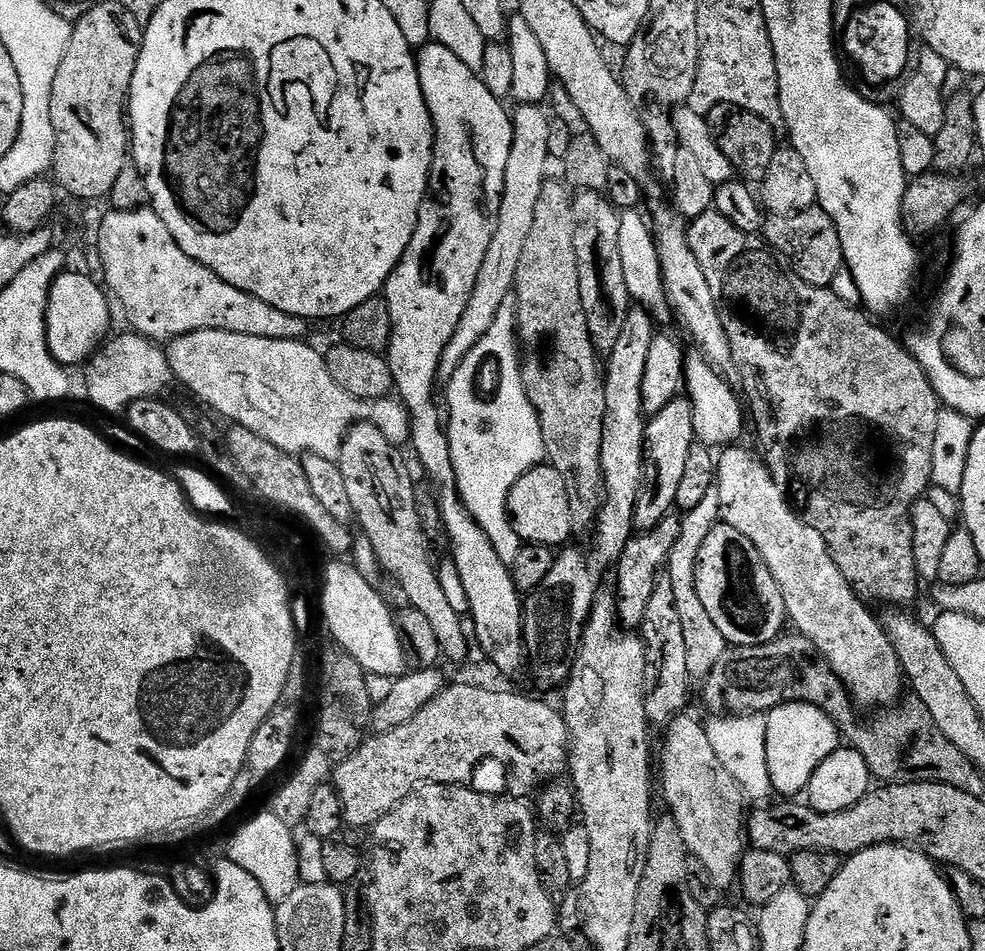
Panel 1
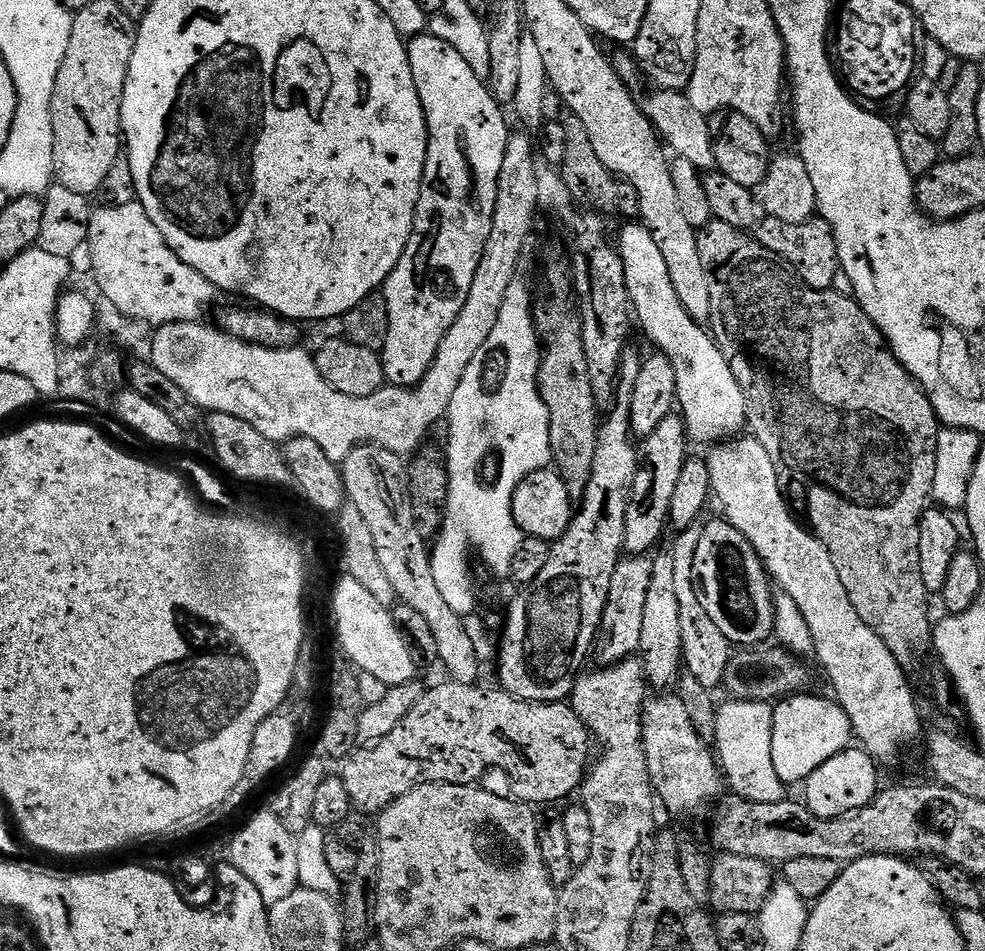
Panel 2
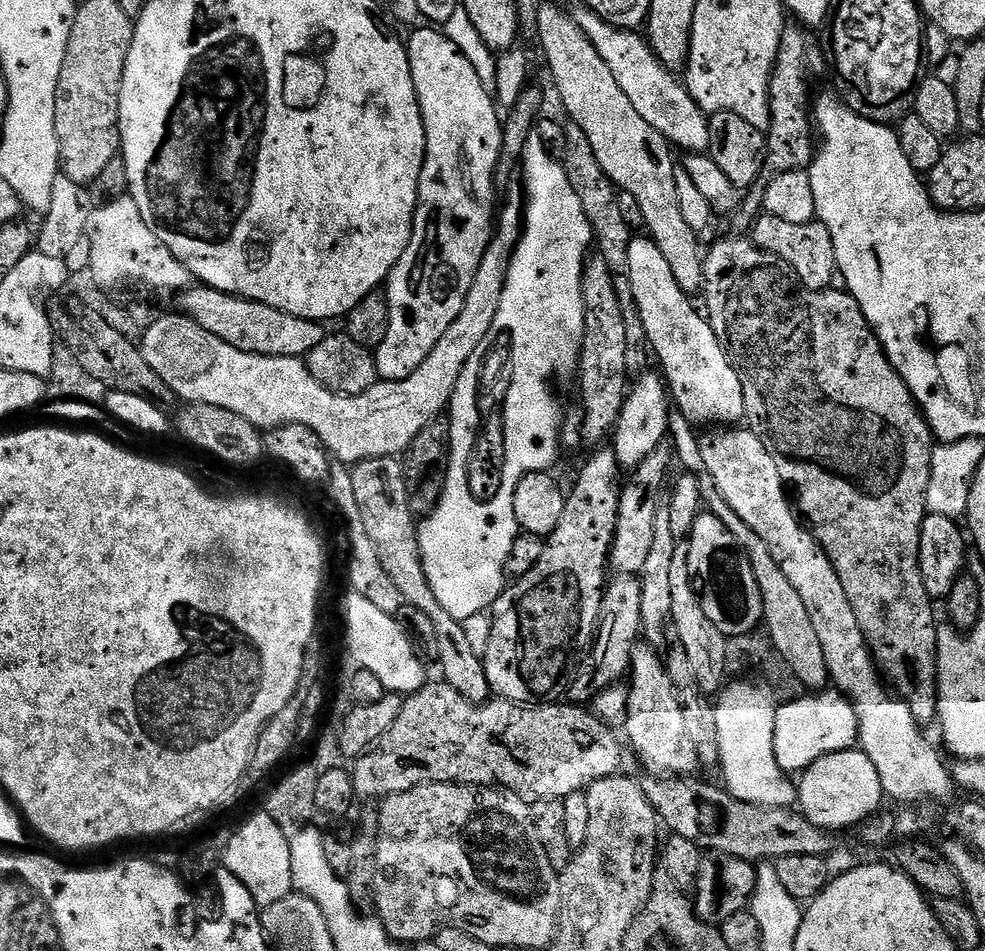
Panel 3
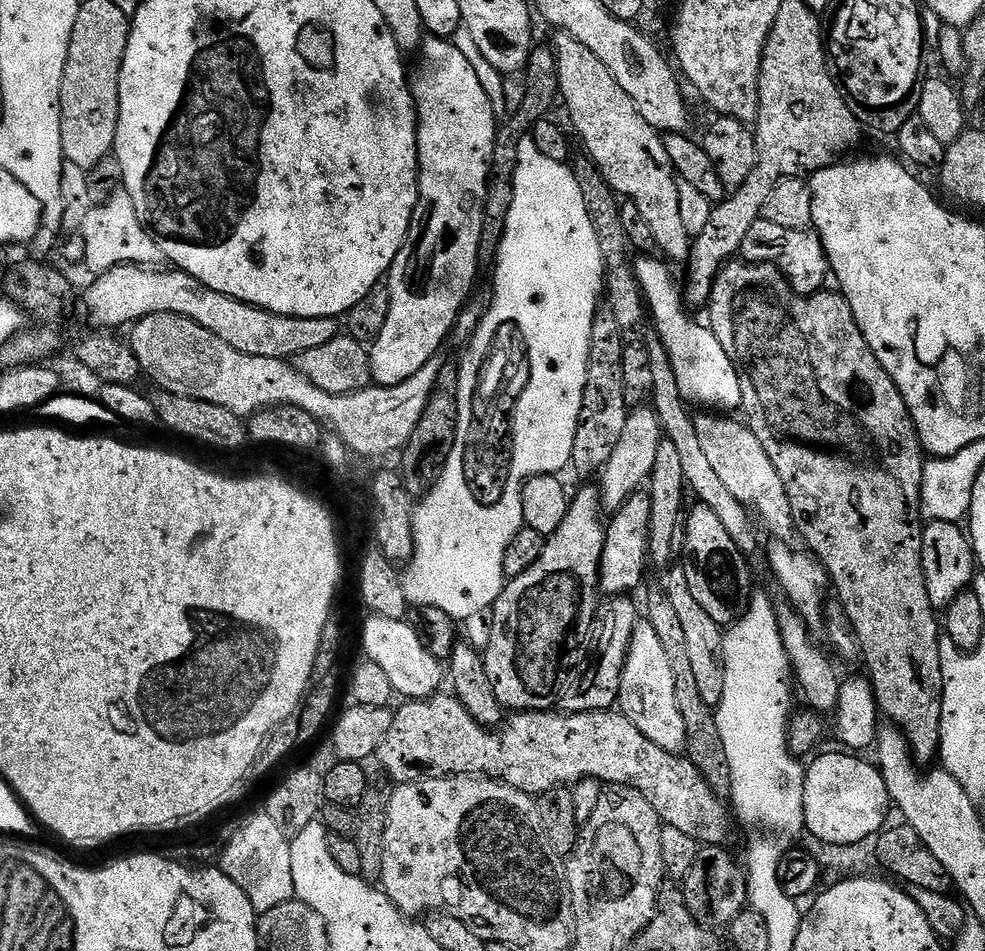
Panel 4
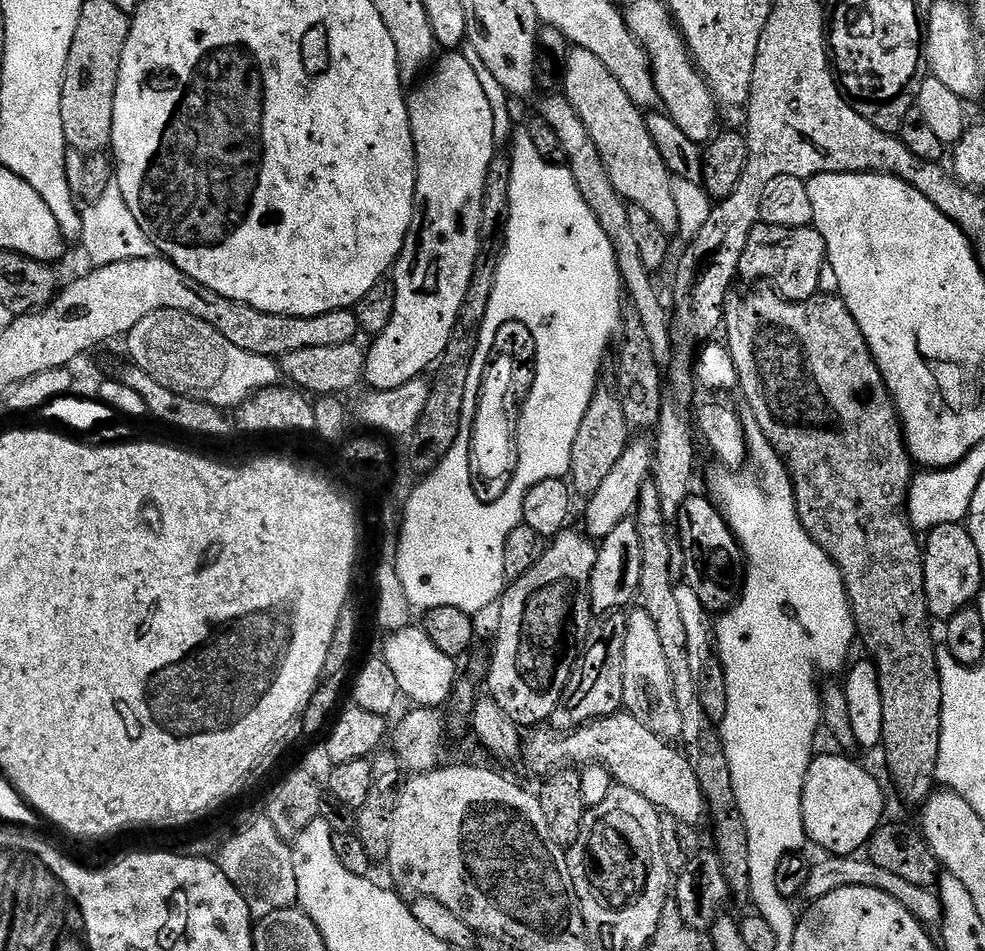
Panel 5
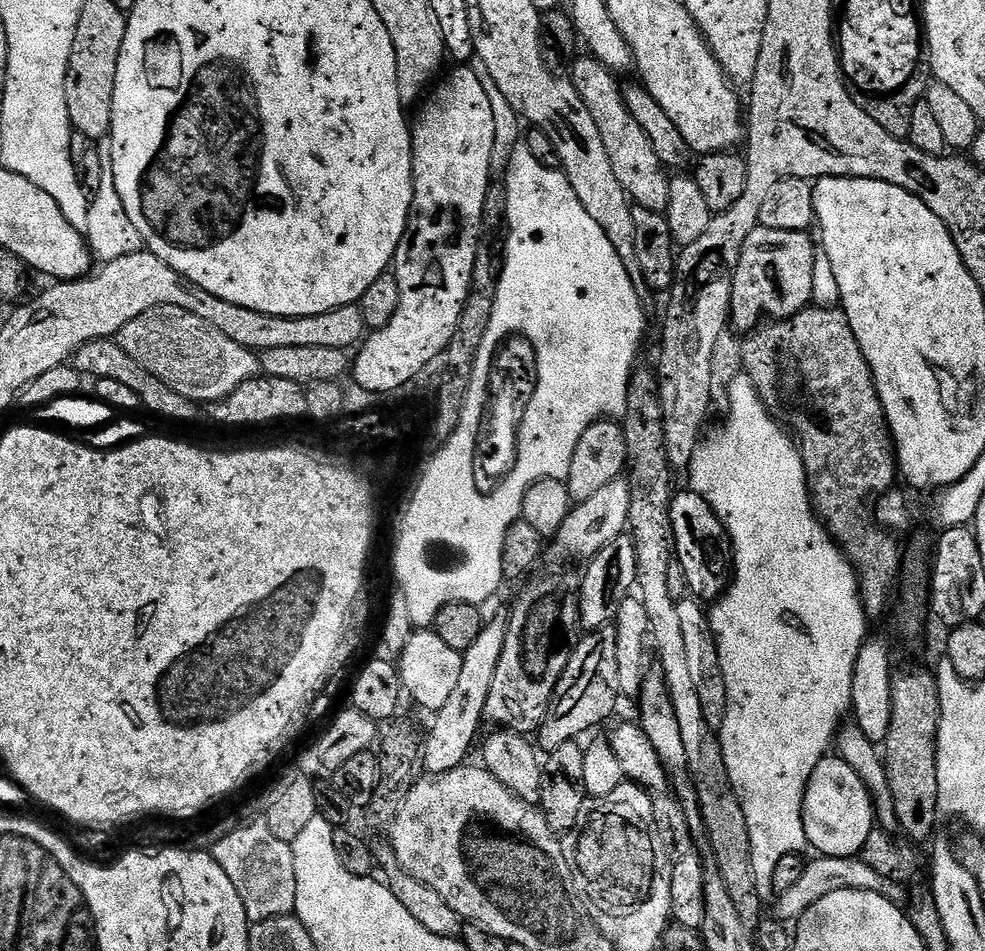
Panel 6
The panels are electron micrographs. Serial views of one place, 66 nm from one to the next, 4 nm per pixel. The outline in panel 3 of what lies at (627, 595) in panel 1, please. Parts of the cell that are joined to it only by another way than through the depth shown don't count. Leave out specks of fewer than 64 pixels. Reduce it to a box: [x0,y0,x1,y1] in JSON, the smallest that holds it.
[570,574,642,702]

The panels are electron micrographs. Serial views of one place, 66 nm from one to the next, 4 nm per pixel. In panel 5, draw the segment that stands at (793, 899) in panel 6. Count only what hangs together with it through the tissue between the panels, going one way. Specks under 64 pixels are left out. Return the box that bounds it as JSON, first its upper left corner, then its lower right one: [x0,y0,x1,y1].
[802,854,944,930]

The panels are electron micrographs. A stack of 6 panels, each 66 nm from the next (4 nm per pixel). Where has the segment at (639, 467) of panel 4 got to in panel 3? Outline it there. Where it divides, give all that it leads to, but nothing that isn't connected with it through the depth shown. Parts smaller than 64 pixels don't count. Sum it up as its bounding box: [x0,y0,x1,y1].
[614,370,674,470]

